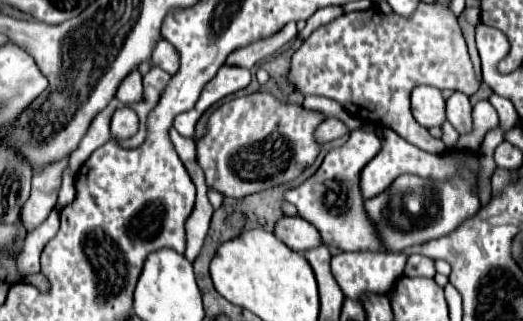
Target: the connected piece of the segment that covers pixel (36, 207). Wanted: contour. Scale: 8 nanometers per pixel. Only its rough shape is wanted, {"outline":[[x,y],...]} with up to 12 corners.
{"outline":[[67,159],[33,175],[31,197],[21,209],[29,231],[53,211]]}

